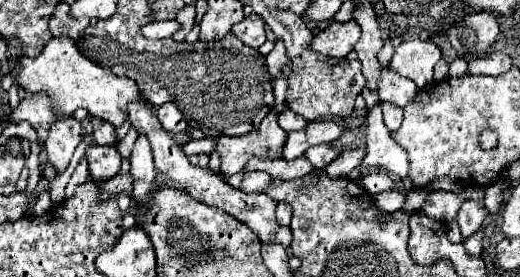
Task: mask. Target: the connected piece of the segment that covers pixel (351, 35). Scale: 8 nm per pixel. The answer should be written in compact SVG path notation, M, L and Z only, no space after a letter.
M330 21L324 31L318 31L312 37L310 49L326 57L346 57L360 37L360 27L356 21Z

